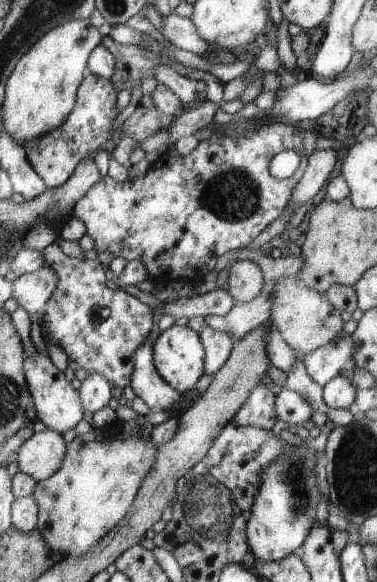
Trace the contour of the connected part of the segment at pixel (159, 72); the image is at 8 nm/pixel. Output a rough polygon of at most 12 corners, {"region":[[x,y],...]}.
{"region":[[162,63],[155,78],[185,108],[207,101],[204,81],[190,79]]}

